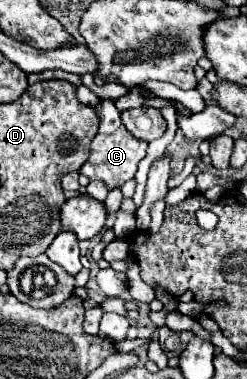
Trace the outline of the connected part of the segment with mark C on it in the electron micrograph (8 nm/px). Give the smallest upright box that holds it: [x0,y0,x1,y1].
[78,99,148,189]

